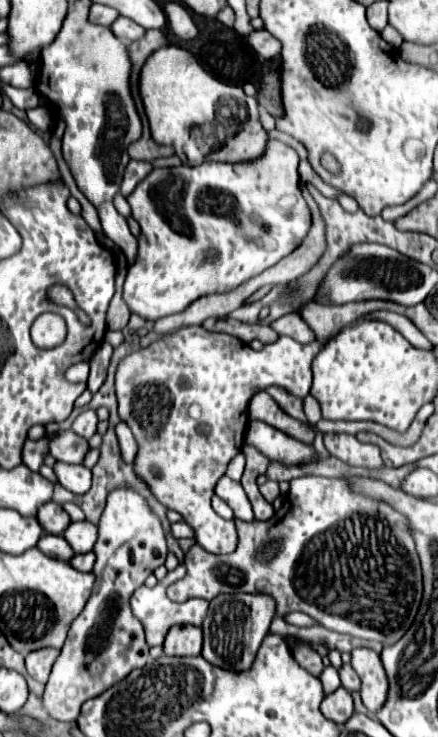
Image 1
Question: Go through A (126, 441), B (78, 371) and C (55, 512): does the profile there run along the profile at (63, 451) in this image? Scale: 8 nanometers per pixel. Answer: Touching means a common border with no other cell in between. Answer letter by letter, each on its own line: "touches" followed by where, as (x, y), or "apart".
A: apart
B: apart
C: apart

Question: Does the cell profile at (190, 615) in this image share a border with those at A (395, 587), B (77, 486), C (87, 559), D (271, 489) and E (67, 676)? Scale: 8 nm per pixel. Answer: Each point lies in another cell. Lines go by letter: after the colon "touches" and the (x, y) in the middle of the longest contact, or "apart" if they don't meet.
A: touches (186, 599)
B: apart
C: apart
D: apart
E: touches (137, 617)

